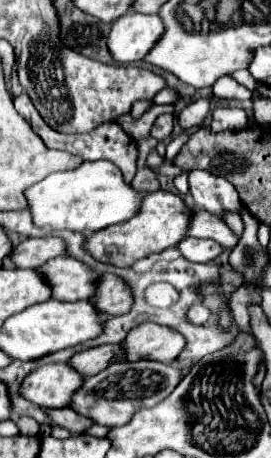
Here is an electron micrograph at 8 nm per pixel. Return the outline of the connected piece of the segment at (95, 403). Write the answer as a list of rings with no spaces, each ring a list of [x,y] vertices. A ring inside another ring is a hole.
[[[119,361],[111,363],[111,367],[107,367],[99,375],[87,377],[83,381],[83,387],[75,391],[69,407],[75,407],[79,415],[87,415],[87,419],[91,419],[97,425],[119,427],[125,425],[135,411],[143,407],[155,407],[177,387],[177,383],[179,369],[175,365],[163,365],[157,361],[135,361],[135,363]]]

